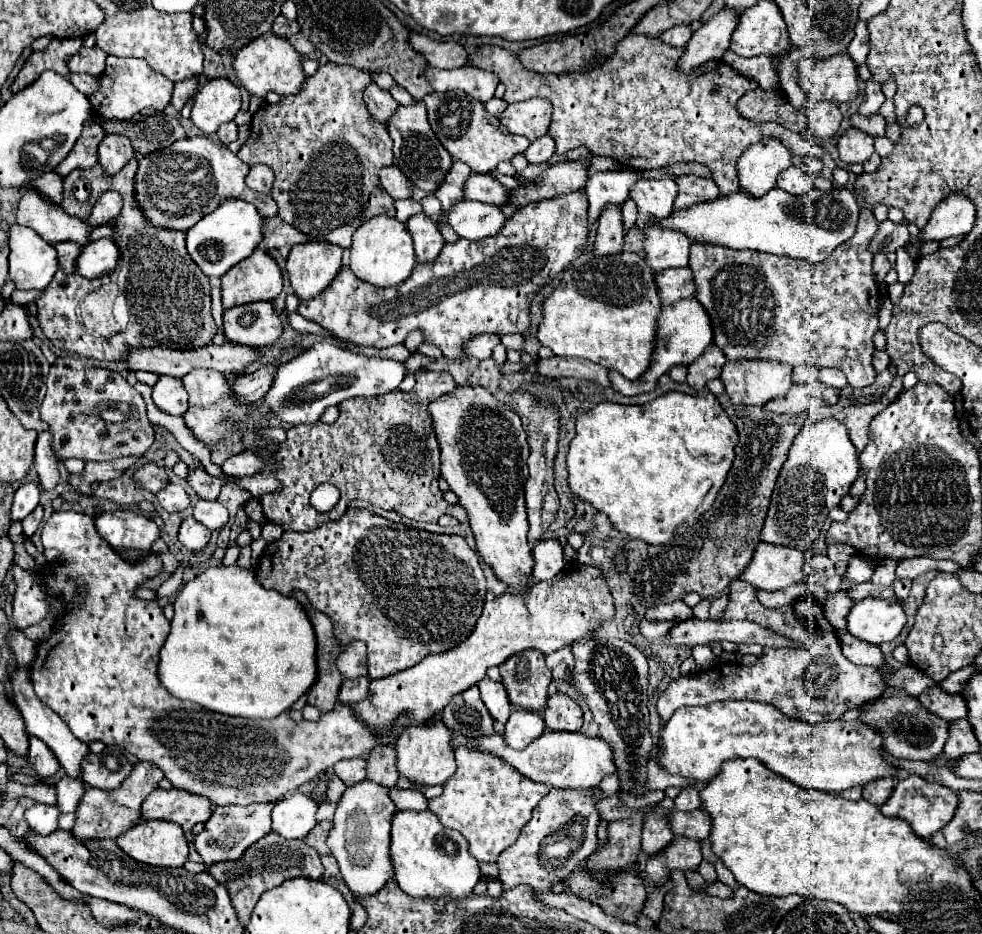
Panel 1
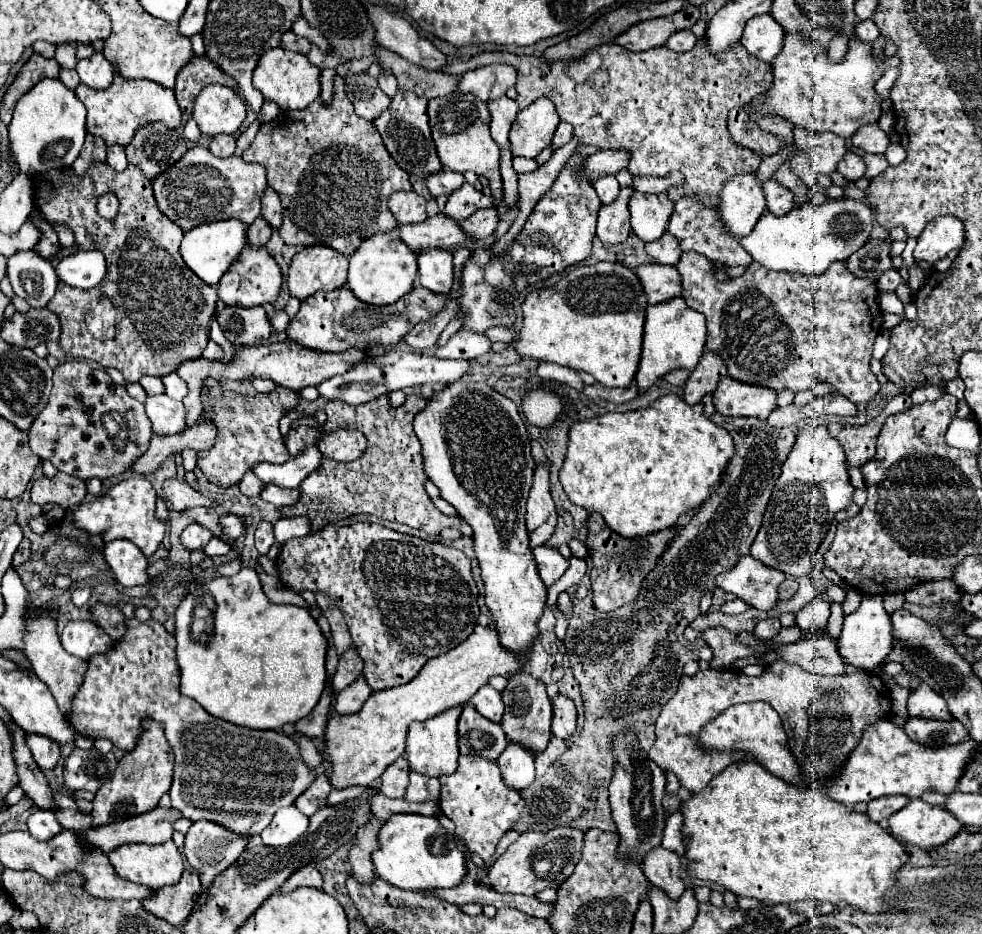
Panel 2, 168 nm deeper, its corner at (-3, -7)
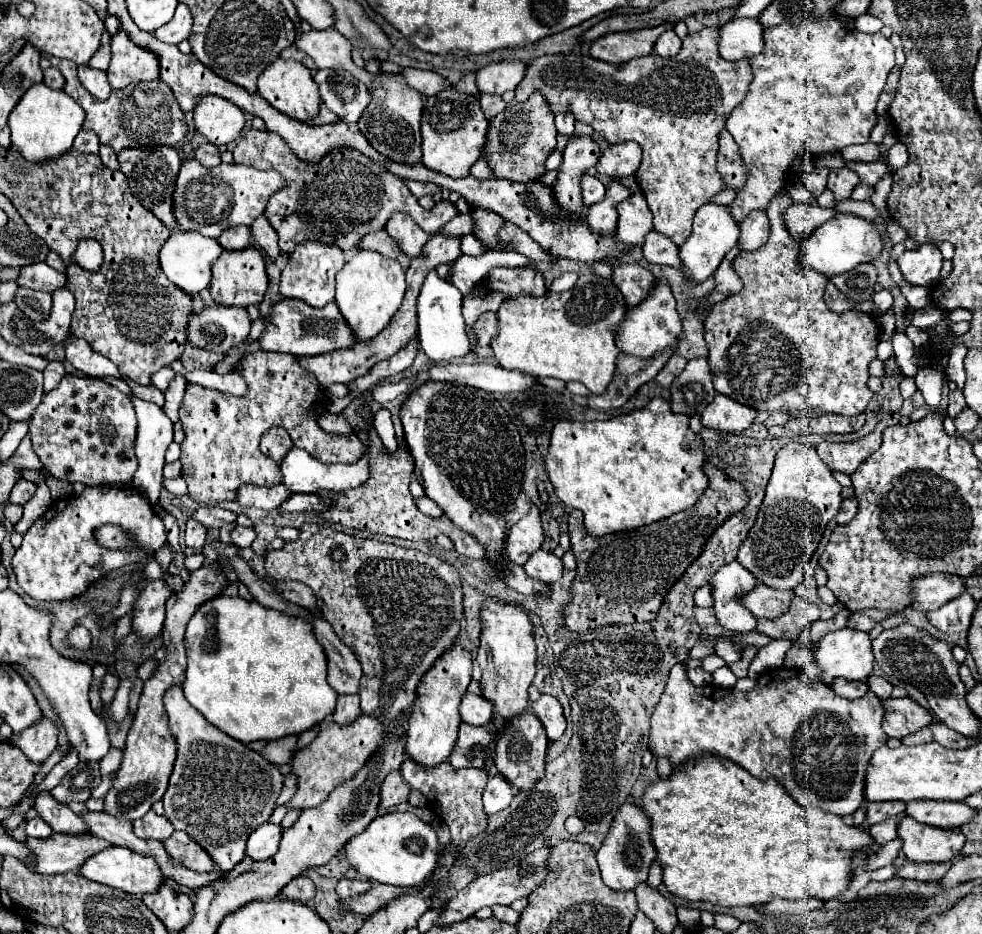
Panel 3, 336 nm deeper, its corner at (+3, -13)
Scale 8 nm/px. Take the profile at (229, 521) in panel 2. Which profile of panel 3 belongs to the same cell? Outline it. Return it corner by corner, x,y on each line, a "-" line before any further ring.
239,525
231,531
231,541
237,545
237,547
249,547
251,543
253,543
253,539
255,539
255,531
253,529
245,529
245,527
241,527
239,529

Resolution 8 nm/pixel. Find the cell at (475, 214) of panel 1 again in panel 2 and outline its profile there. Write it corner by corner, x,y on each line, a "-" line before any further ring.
443,213
429,217
423,223
399,225
399,239
403,239
413,253
421,253
421,251
433,249
433,247
447,249
451,245
475,243
461,231
459,221
447,219

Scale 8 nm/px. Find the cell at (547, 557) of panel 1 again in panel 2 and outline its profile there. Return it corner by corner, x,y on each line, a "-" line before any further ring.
547,545
533,549
533,559
537,563
539,577
547,587
551,587
569,567
569,561
557,549
547,547

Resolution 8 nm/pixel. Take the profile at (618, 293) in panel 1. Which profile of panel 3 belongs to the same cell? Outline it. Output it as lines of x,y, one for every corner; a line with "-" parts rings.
583,273
565,293
507,299
497,311
499,335
493,339
491,349
503,369
533,377
555,377
565,383
579,381
591,393
601,395
617,369
621,349
615,343
615,335
627,309
623,293
613,279

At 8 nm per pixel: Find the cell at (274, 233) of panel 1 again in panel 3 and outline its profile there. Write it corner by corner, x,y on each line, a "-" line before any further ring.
231,227
227,229
221,237
219,237
219,243
225,247
225,249
245,249
251,241
251,229
249,227

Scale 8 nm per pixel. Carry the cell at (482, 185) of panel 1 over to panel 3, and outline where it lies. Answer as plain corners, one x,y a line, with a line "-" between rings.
249,129
237,141
233,157
235,163
255,169
273,169
283,175
285,187
275,191
271,201
267,201
265,217
277,231
279,247
285,253
291,253
303,241
335,245
347,255
357,253
361,239
371,231
385,229
385,223
397,211
411,215
429,235
437,233
453,217
461,215
457,205
451,201
439,201
431,211
425,211
401,177
351,147
333,149
323,155
321,161
309,163
299,159
277,133

